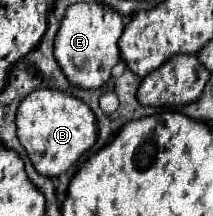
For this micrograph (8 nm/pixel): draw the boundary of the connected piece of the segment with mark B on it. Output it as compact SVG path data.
M39 88L31 92L17 110L17 134L35 170L53 178L67 172L95 144L95 114L83 100L71 94L53 88Z

